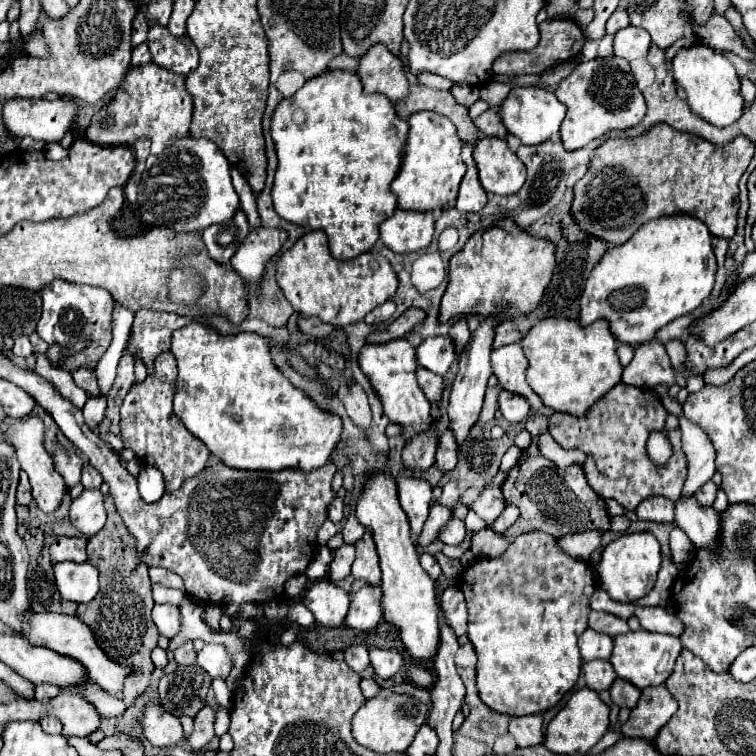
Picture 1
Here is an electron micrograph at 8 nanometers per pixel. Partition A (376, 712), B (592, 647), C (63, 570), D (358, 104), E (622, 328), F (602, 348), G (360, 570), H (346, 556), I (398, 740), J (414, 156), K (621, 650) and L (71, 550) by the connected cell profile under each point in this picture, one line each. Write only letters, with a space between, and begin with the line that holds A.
A I
B
C
D
E
F
G
H
J
K
L

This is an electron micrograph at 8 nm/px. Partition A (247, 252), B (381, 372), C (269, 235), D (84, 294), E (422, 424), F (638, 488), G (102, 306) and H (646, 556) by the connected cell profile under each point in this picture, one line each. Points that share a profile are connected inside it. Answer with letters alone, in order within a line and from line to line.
A C
B E
D G
F
H

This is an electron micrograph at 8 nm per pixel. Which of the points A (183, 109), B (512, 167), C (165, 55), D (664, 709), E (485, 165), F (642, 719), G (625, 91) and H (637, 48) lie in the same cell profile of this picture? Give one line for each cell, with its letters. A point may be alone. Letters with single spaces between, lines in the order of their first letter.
A
B E
C
D F
G
H

